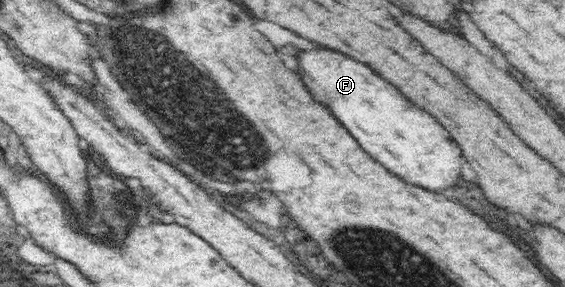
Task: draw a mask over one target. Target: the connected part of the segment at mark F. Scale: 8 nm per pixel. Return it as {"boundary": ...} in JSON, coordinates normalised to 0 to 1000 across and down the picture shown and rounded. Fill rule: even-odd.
{"boundary":[[[531,174],[524,202],[524,251],[545,328],[584,383],[648,537],[729,641],[761,662],[807,641],[814,606],[814,516],[761,397],[726,362],[701,300],[673,272],[651,223],[595,174]]]}

